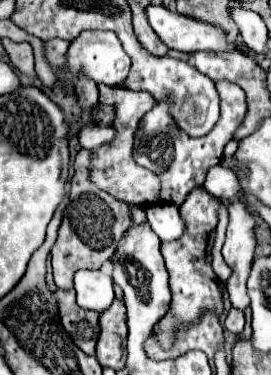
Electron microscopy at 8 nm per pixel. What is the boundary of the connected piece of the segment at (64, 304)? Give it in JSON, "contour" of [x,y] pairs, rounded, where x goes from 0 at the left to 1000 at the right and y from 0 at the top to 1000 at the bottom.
{"contour":[[[203,776],[196,781],[218,819],[225,867],[262,893],[277,920],[321,941],[351,947],[351,915],[365,899],[365,840],[343,829],[314,829],[277,808],[277,776]]]}

